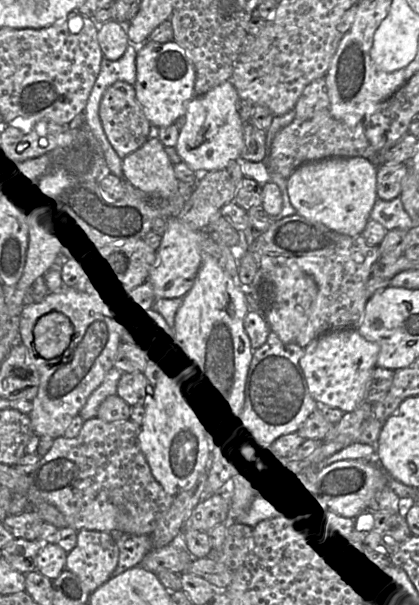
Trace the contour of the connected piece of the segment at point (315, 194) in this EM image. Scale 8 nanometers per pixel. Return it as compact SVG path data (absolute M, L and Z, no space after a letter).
M331 157L301 165L287 178L290 202L297 215L340 234L362 234L377 200L377 167L364 157Z

